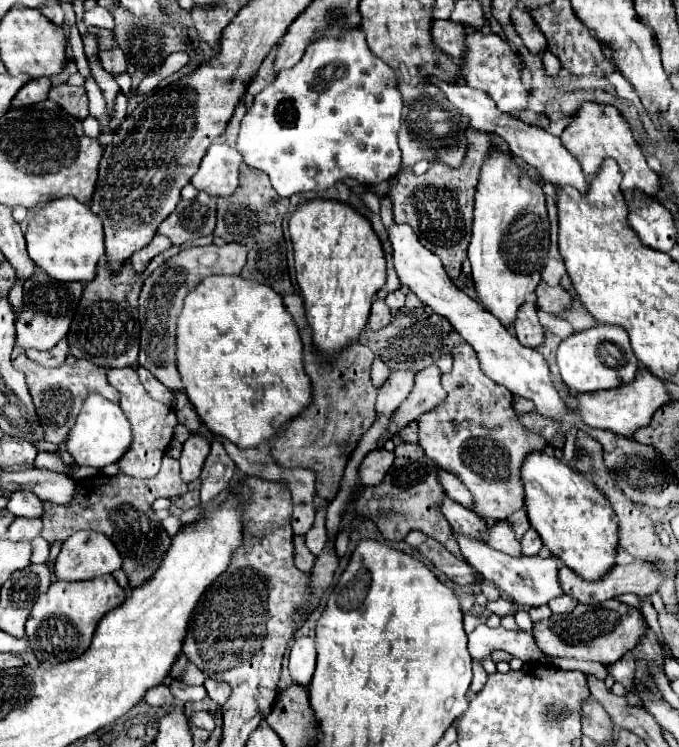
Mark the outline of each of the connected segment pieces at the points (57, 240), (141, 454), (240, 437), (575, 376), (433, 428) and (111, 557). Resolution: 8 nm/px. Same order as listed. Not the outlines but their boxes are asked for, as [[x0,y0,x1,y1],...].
[[26,197,104,283],[106,367,178,479],[176,275,312,449],[556,325,638,395],[418,343,546,519],[54,531,122,581]]

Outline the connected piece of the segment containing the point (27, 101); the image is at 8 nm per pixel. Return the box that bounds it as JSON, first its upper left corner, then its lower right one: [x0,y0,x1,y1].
[16,77,52,105]

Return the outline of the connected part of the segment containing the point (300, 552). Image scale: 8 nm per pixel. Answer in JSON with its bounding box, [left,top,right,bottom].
[294,535,310,573]

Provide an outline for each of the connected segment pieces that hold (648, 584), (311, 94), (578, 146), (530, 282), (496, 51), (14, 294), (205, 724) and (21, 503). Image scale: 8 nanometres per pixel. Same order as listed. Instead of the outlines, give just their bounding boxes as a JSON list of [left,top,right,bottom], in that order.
[[558,563,660,603],[236,29,404,197],[562,101,660,197],[468,153,550,327],[454,31,528,115],[8,275,23,318],[190,711,214,731],[6,489,42,517]]

